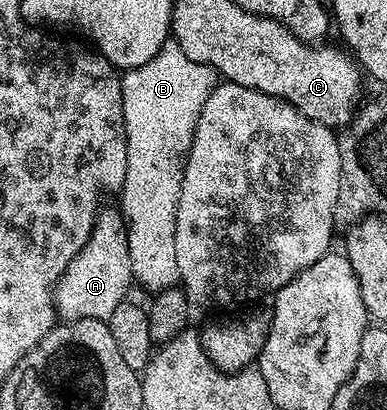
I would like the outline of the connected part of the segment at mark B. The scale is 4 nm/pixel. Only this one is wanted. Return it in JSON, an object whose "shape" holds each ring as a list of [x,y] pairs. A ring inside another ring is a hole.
{"shape":[[[167,40],[162,50],[148,64],[125,71],[121,75],[122,103],[124,104],[124,128],[126,129],[126,147],[128,148],[128,172],[124,172],[124,184],[120,191],[122,207],[120,213],[126,222],[128,256],[132,260],[133,281],[147,286],[150,292],[168,290],[179,285],[176,264],[176,208],[180,200],[182,187],[182,168],[184,165],[181,152],[189,151],[198,123],[204,100],[214,91],[220,78],[210,66],[196,60],[188,60],[177,42]]]}

